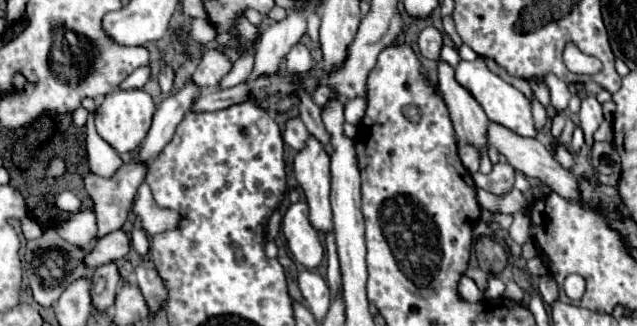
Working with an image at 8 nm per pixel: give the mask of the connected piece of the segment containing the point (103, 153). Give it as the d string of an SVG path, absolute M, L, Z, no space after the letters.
M89 113L87 117L87 125L85 125L85 135L87 135L87 159L89 159L89 169L95 175L101 177L111 177L121 165L121 157L117 155L117 151L105 143L93 125L93 113Z

